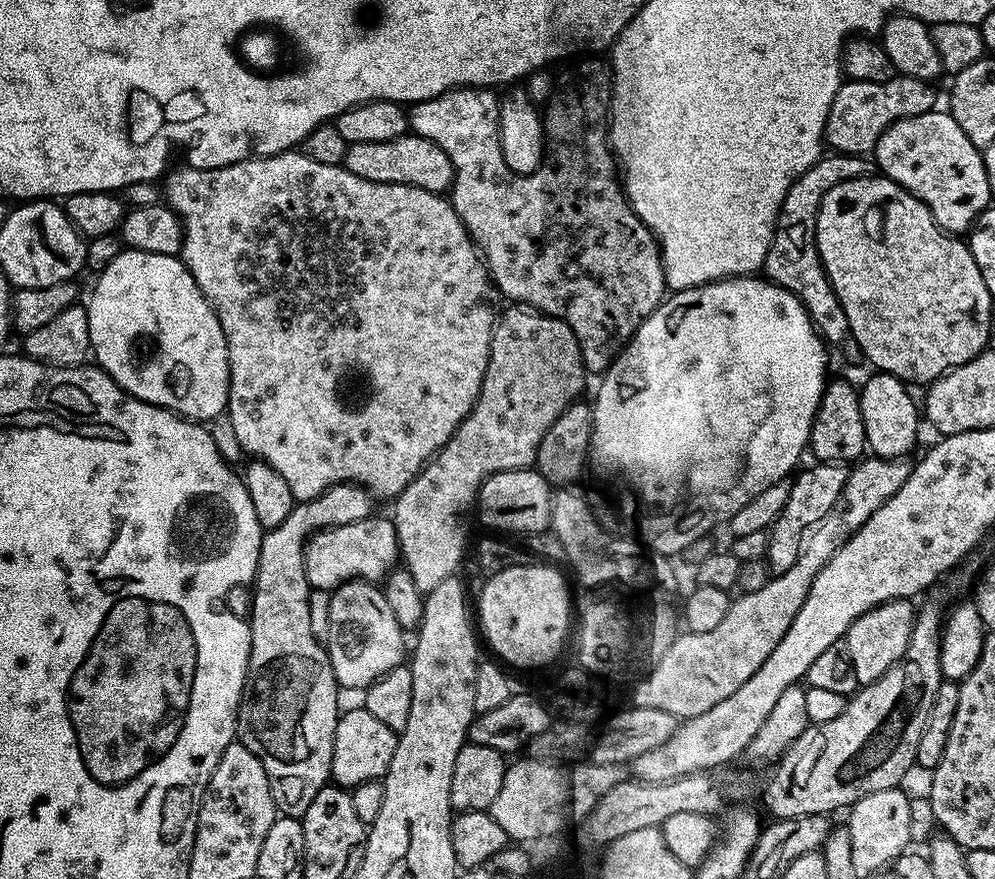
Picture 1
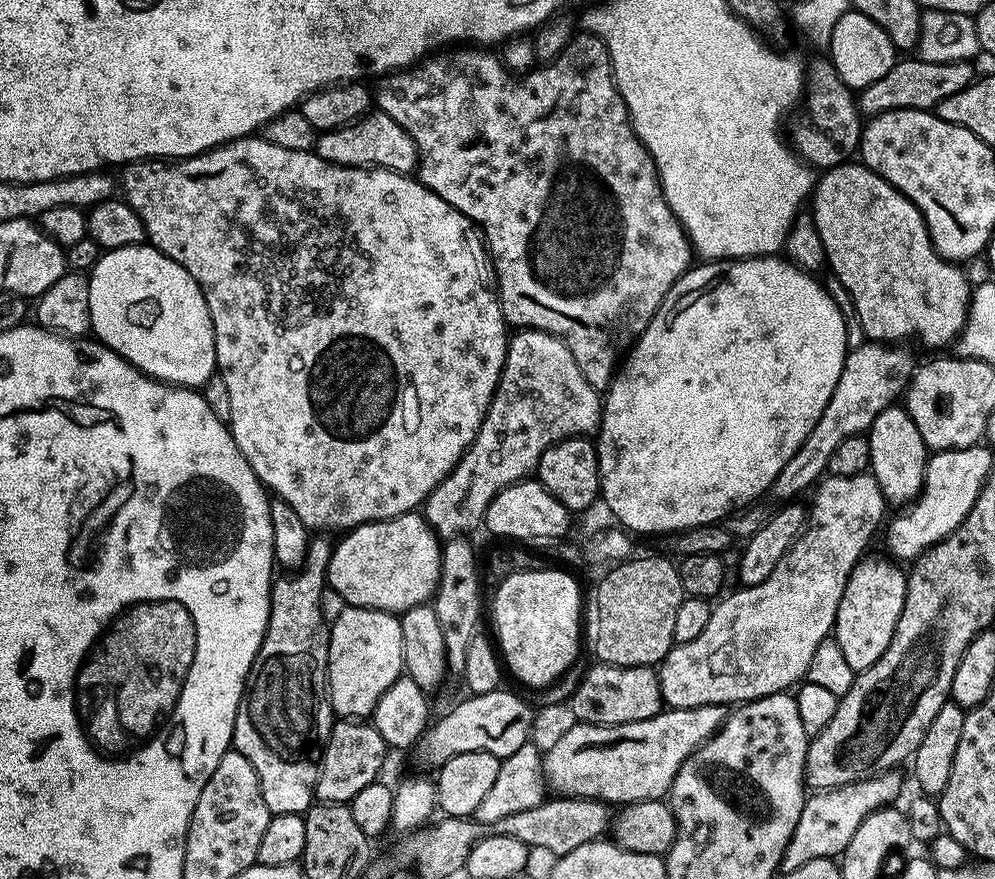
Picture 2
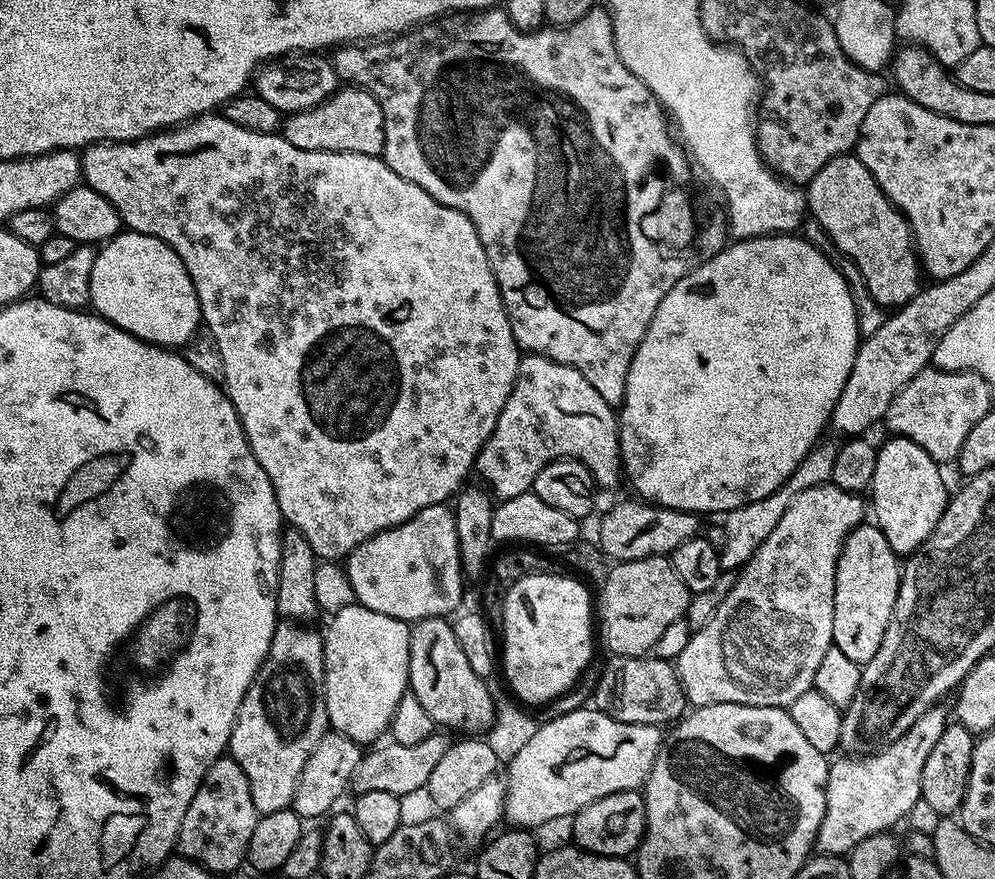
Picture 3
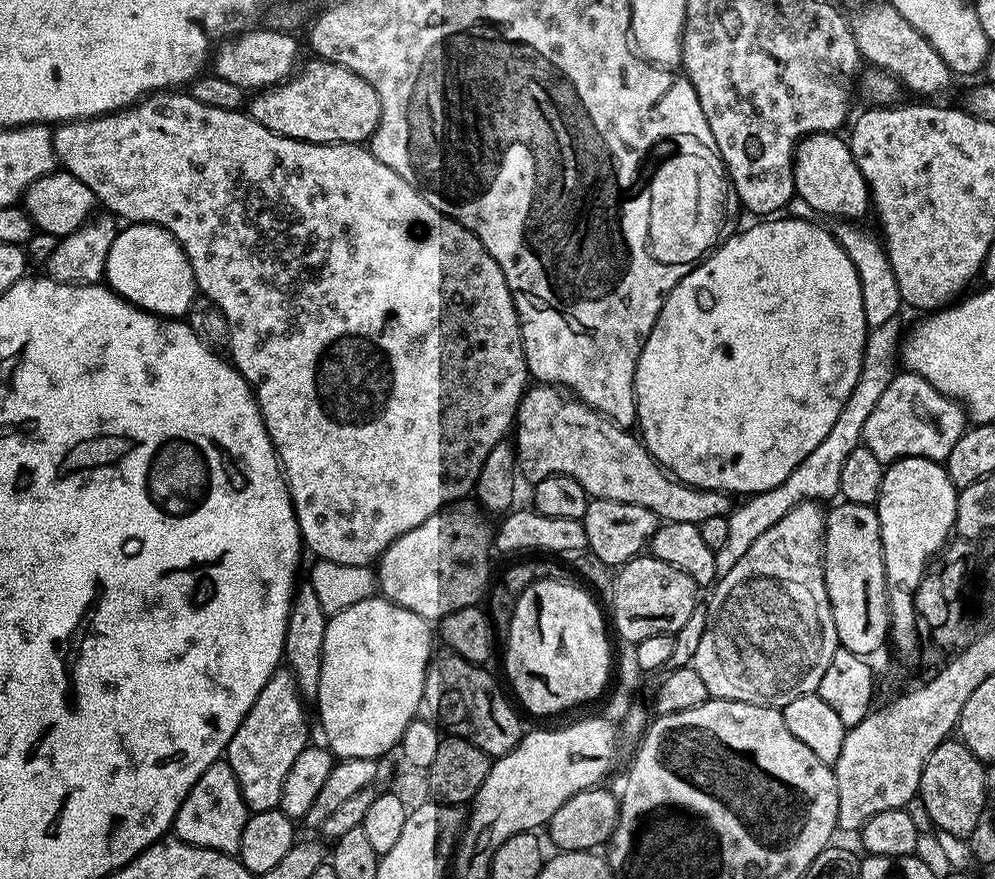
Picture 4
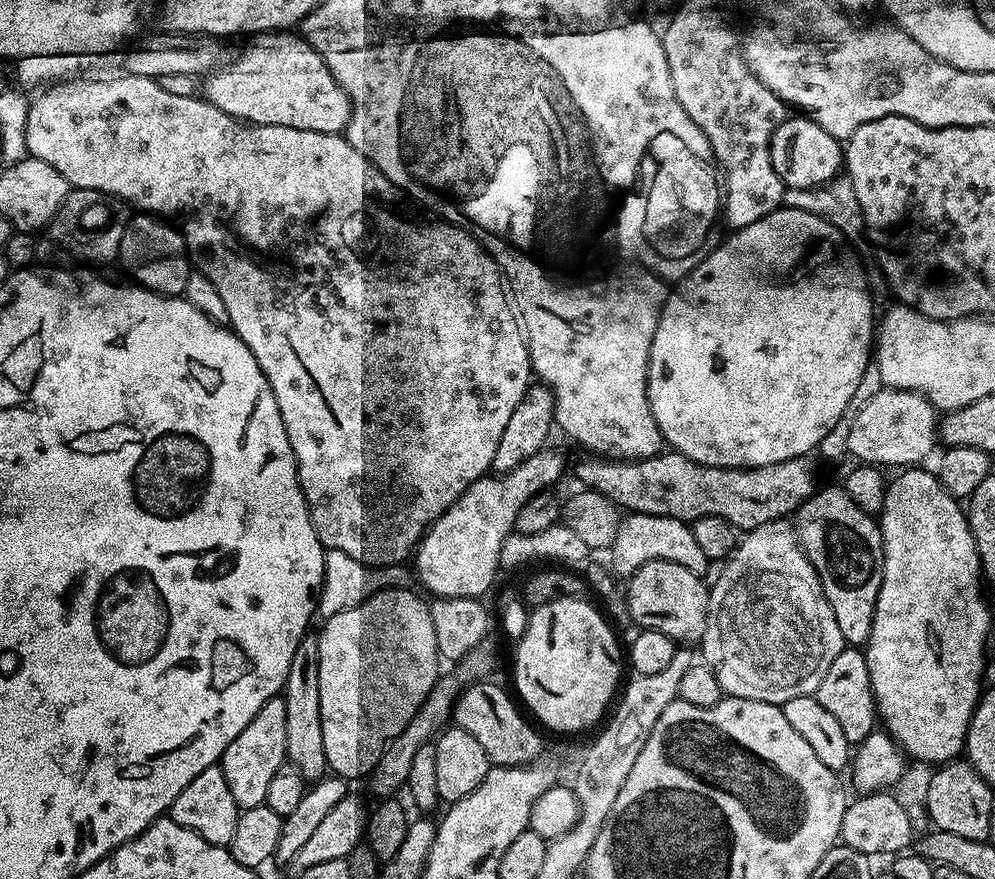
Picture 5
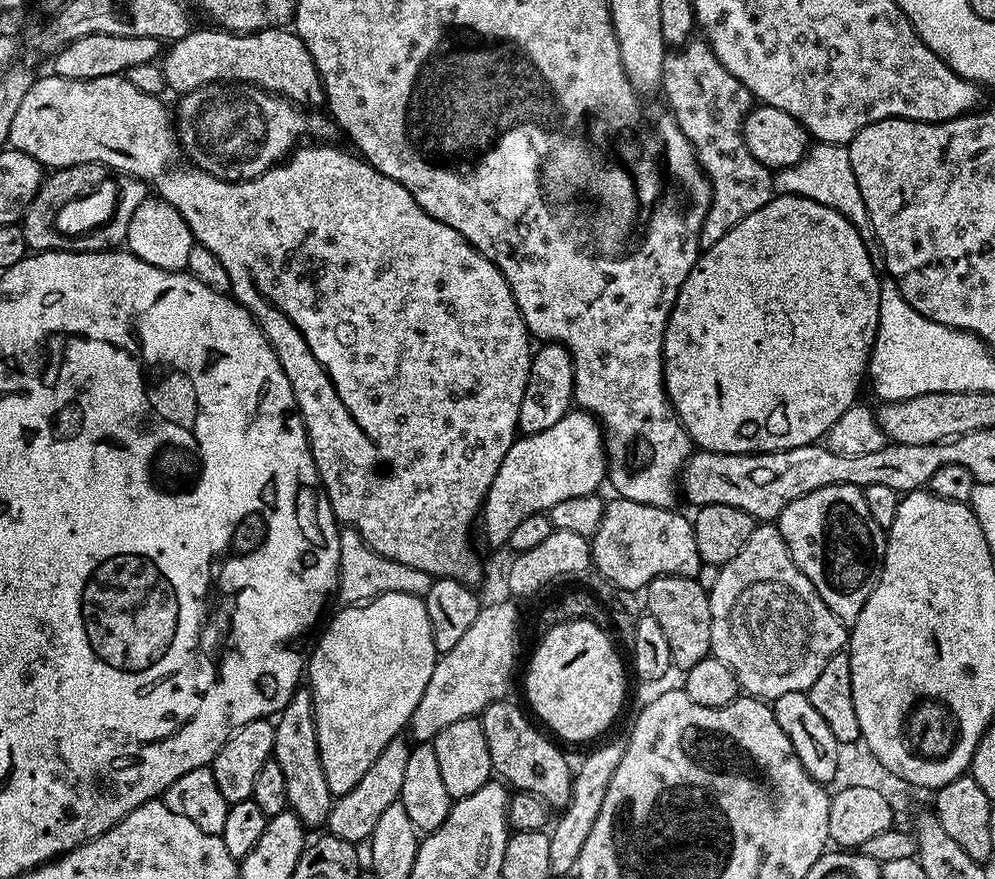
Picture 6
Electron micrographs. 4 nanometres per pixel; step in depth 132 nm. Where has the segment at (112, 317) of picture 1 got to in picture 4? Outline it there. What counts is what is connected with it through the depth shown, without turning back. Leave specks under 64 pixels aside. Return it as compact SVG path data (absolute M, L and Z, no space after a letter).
M132 222L121 227L117 231L113 245L110 246L109 257L106 258L103 279L107 287L116 295L128 301L135 308L141 308L143 312L152 312L155 316L167 316L169 318L184 318L192 307L193 300L197 299L198 289L194 270L182 250L182 246L174 239L165 228L151 222Z

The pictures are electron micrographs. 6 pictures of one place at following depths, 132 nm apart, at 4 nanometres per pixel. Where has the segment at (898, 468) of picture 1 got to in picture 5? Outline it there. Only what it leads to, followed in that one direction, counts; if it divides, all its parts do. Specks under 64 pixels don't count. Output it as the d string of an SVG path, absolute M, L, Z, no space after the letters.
M791 519L766 522L762 526L751 529L736 545L735 551L727 557L722 578L708 593L708 621L706 622L702 647L704 647L703 663L712 667L722 690L728 696L783 706L786 702L790 702L790 698L810 696L818 690L822 678L826 678L826 670L830 670L834 658L838 658L838 654L846 645L842 638L842 630L838 630L838 618L834 618L834 610L826 598L822 582L818 578L810 558L805 554L804 547L800 545L800 533L797 525Z

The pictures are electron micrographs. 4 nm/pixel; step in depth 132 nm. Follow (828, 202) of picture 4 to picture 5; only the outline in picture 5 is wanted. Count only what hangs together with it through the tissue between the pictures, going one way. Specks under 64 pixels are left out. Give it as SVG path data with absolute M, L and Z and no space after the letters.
M803 114L789 115L788 119L776 125L770 142L770 158L778 178L782 178L785 189L817 188L819 184L829 184L841 175L844 168L844 148L818 122Z

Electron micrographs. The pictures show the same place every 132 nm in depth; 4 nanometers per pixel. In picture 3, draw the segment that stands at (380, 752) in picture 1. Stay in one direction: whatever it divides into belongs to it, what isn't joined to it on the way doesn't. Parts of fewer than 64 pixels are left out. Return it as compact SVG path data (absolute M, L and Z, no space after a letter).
M329 730L318 738L318 746L314 746L310 758L306 758L306 766L302 766L302 774L298 777L298 786L294 786L291 809L300 815L301 821L316 822L319 816L327 817L337 807L335 804L343 798L344 791L349 791L361 755L361 744L354 742L354 738L346 738L346 734L341 732Z

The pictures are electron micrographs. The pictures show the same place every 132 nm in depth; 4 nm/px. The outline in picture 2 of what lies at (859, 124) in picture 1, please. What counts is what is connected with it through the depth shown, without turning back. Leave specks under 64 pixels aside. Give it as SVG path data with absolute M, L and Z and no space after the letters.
M900 58L885 77L879 78L863 88L859 93L860 111L865 117L871 118L890 111L891 108L922 108L935 109L946 98L971 88L977 79L975 63L972 60L958 62L926 62L919 58Z

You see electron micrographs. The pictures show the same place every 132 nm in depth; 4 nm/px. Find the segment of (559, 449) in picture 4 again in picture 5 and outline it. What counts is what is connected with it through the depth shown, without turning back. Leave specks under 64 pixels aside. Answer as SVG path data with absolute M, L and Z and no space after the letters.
M675 450L661 451L649 460L588 459L592 460L584 460L576 468L577 478L584 483L581 485L602 493L629 513L669 516L685 522L720 516L737 530L751 530L766 522L791 517L818 488L816 468L808 456L762 468L702 466Z

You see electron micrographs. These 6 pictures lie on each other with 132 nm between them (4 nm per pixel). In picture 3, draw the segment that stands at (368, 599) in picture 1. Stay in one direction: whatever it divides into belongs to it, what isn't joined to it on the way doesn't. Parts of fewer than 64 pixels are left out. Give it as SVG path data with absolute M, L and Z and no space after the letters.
M358 603L348 604L328 621L324 637L324 701L328 722L333 732L354 738L361 746L372 746L392 727L394 710L408 687L408 663L410 662L410 628L398 618L378 614L378 610L364 608Z

